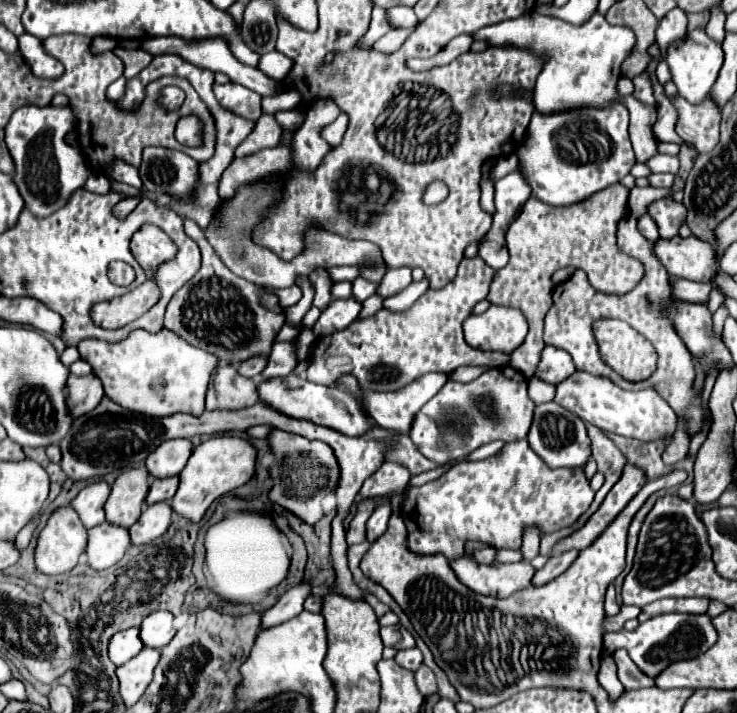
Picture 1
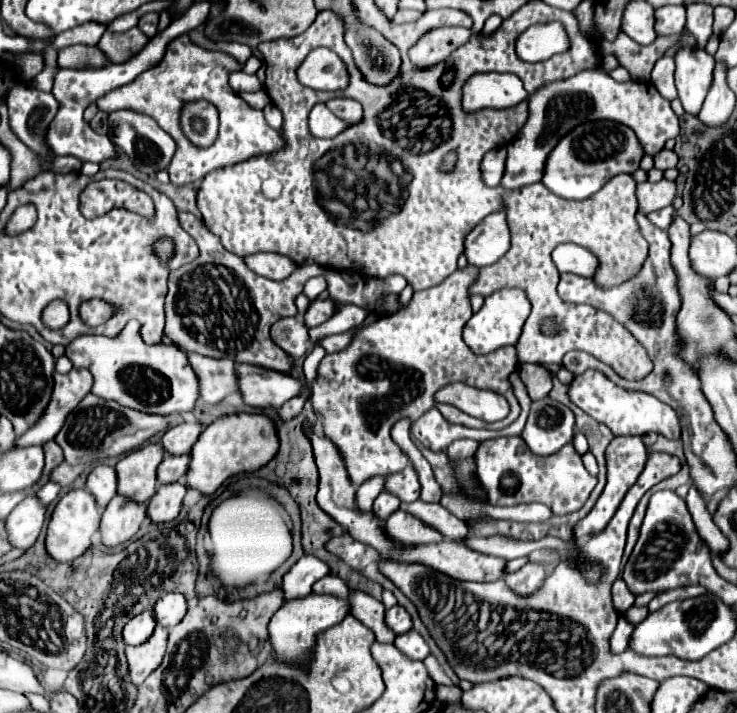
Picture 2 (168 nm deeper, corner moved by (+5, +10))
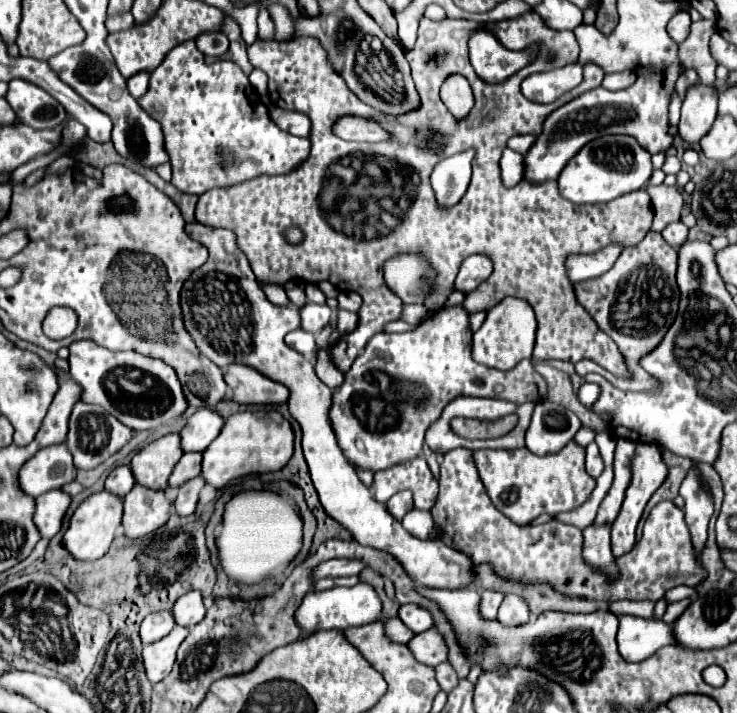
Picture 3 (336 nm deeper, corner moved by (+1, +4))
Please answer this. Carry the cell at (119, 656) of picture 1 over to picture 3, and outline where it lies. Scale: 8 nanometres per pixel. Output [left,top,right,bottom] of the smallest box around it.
[140,612,176,644]

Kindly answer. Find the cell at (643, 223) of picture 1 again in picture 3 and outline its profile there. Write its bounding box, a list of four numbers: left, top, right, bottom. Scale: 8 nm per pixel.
[662,222,688,250]

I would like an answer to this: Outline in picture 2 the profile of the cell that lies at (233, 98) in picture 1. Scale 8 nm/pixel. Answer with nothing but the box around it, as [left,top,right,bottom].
[238,90,270,110]

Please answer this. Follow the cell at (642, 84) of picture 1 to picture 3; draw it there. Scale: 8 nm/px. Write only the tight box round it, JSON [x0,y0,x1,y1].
[680,20,716,86]

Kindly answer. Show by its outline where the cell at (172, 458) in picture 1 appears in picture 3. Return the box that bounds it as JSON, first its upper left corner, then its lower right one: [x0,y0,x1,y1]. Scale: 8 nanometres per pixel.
[182,408,224,452]

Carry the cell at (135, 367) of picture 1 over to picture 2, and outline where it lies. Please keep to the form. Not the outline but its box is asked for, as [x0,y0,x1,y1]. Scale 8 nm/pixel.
[66,320,200,414]

